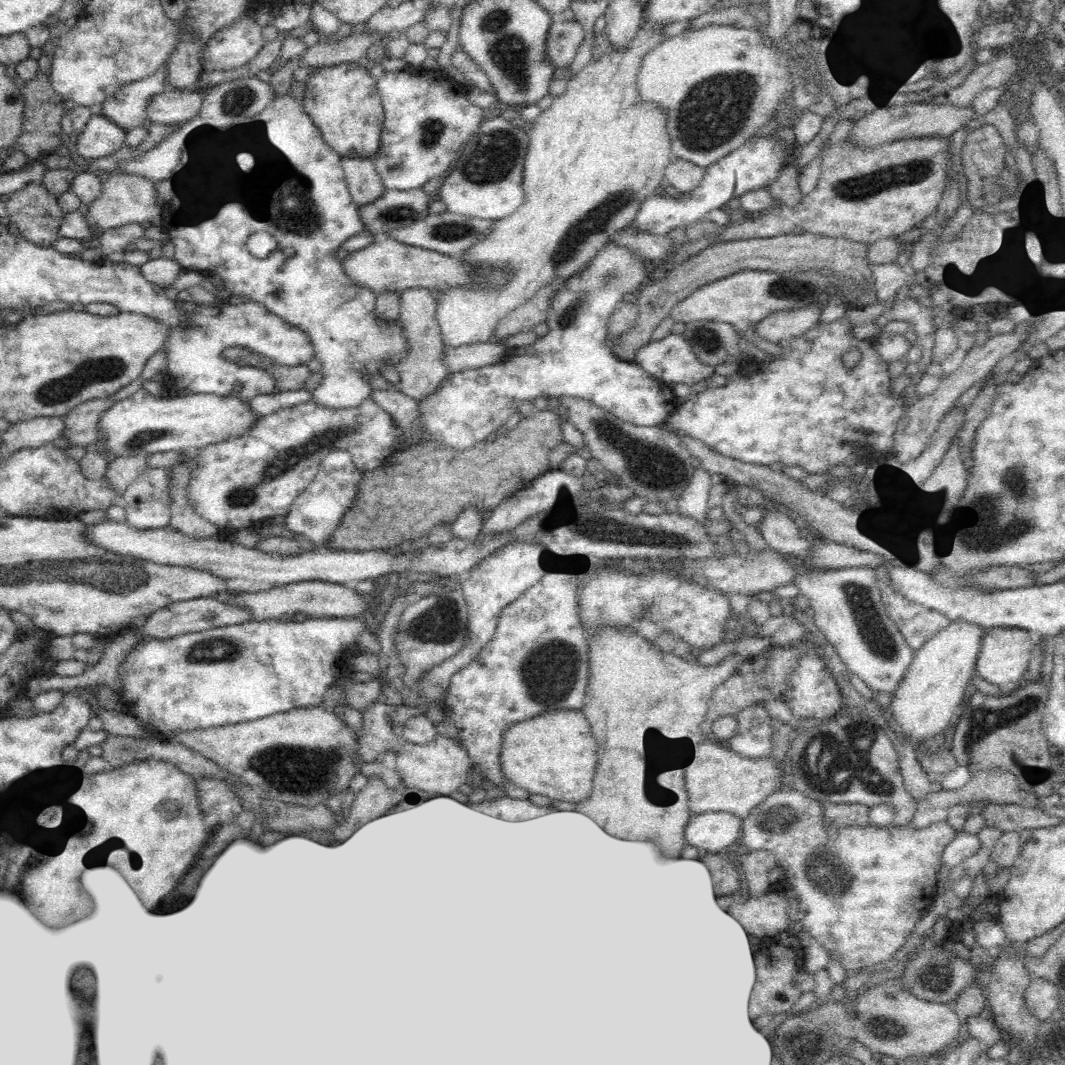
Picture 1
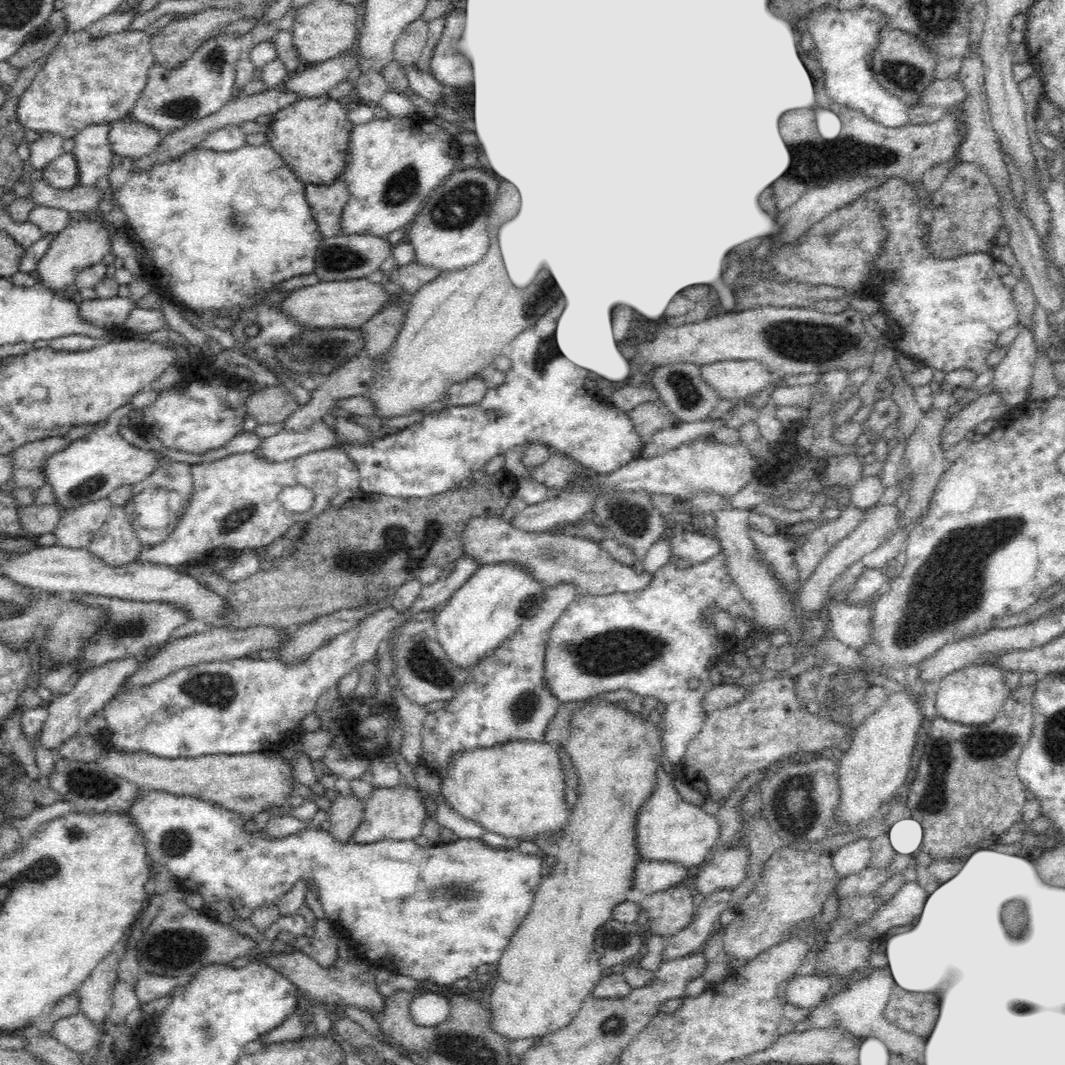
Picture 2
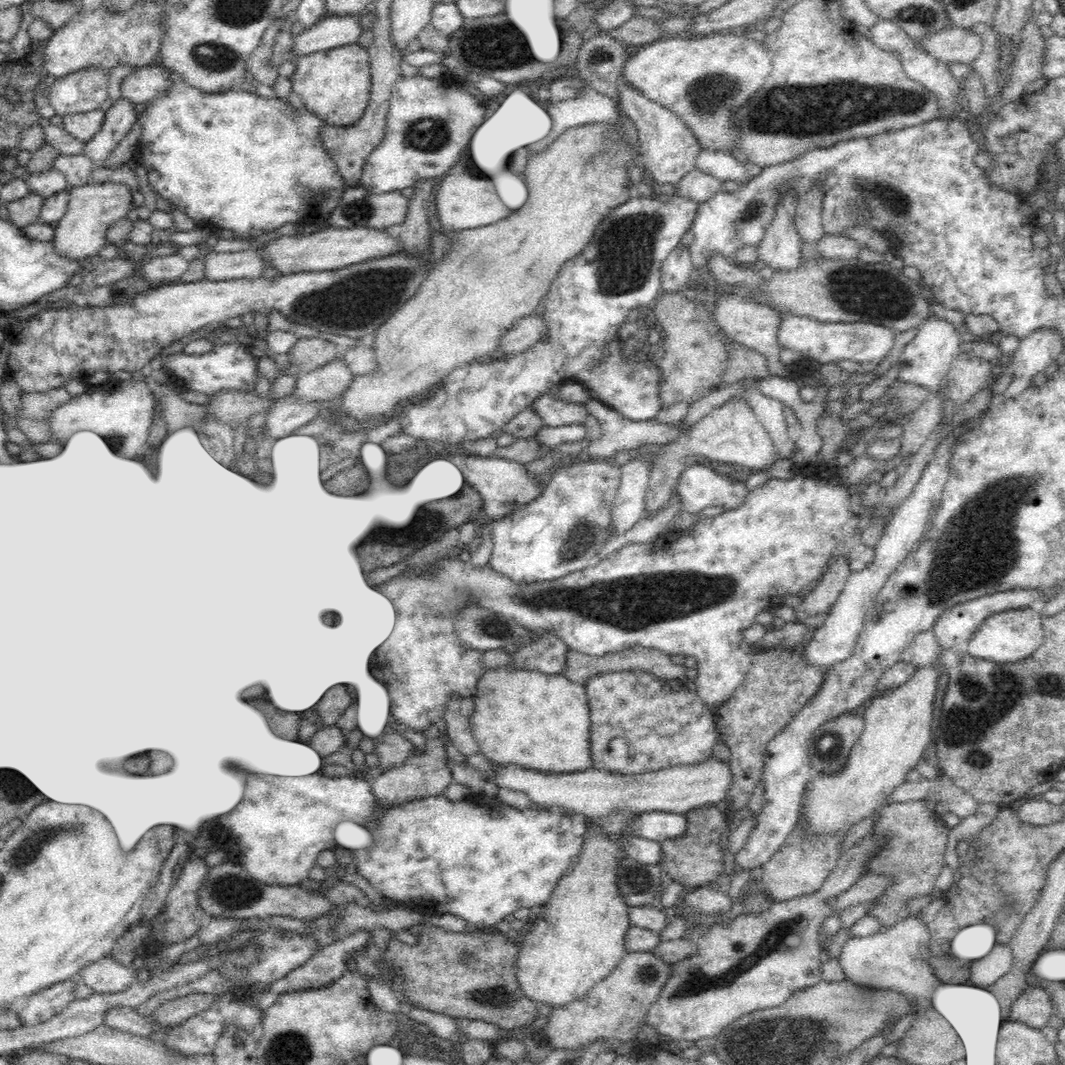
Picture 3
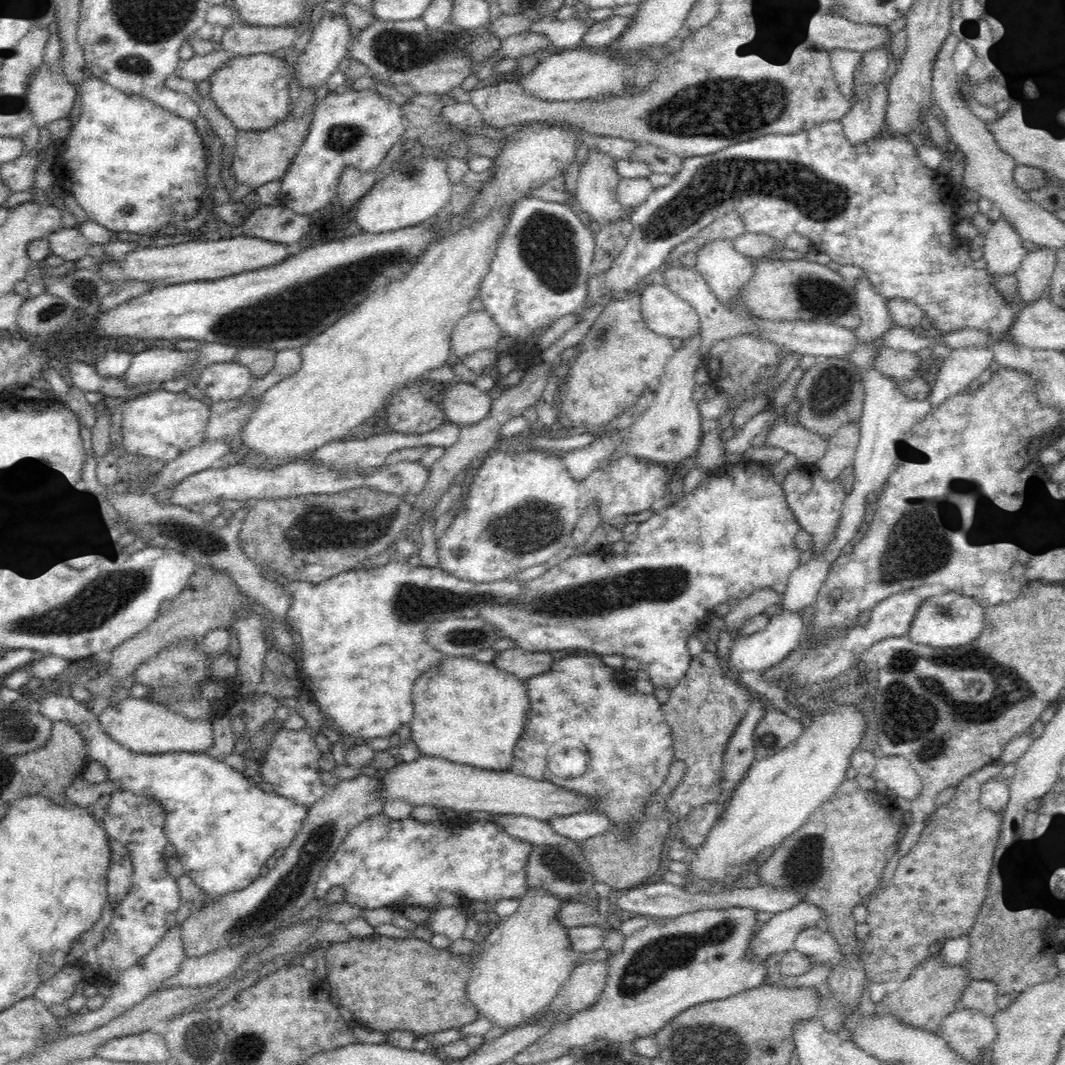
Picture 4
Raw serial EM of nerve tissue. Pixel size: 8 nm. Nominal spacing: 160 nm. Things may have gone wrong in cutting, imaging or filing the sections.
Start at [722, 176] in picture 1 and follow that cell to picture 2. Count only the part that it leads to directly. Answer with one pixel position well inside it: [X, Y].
[544, 400]

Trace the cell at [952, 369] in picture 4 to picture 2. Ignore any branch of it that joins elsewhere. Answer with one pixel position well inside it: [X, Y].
[1012, 376]

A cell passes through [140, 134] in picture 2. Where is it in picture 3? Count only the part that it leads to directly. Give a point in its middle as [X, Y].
[144, 83]

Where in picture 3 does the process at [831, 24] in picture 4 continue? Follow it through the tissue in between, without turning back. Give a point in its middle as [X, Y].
[949, 45]

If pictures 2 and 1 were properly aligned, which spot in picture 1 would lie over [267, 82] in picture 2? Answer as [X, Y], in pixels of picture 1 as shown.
[289, 46]

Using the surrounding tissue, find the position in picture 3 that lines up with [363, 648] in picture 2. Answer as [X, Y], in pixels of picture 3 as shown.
[401, 595]

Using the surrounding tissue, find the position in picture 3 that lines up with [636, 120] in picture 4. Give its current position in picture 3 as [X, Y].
[706, 122]

